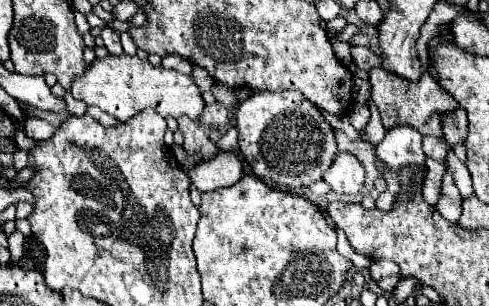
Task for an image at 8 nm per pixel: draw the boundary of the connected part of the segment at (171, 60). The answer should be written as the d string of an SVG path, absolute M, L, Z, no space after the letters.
M166 56L166 58L162 58L162 66L164 68L172 68L176 72L182 72L186 76L190 76L192 74L192 68L194 68L194 64L190 60L180 58L180 56Z

